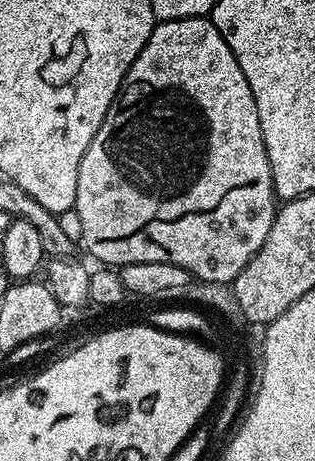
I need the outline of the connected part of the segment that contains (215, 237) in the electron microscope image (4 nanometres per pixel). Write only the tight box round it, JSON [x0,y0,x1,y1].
[75,16,278,285]

